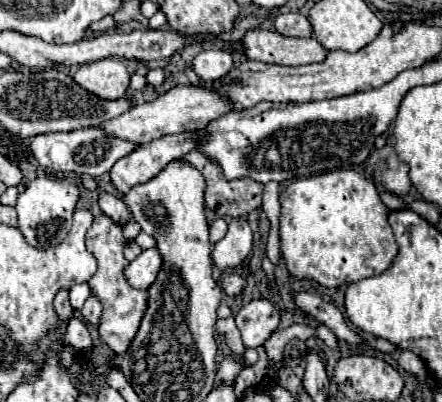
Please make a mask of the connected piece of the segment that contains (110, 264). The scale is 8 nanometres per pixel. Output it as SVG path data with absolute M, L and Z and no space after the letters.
M103 213L97 215L93 219L91 229L87 231L85 243L87 243L87 251L97 259L97 273L87 283L91 287L91 293L103 305L99 335L117 355L123 355L127 351L129 343L133 341L133 335L137 333L141 315L145 313L145 291L133 291L133 287L129 287L129 283L125 283L125 277L121 275L121 271L127 263L127 259L123 257L125 237L121 233L121 227L113 219L109 219Z

